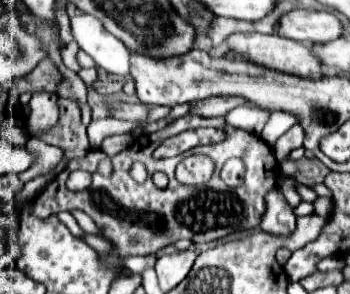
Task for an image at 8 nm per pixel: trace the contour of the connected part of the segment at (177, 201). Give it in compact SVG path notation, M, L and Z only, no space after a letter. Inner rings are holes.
M186 115L174 121L170 127L158 133L142 135L134 139L134 143L120 153L112 155L112 165L114 173L110 177L102 177L96 173L98 163L106 157L104 151L100 149L90 149L82 159L72 159L68 161L66 169L58 173L50 185L36 197L32 213L40 219L46 219L54 213L60 211L72 211L72 209L82 209L88 213L98 229L102 231L102 237L112 243L112 253L114 257L100 257L110 269L116 269L116 277L120 277L124 269L124 259L130 255L150 255L156 253L158 249L176 243L182 237L190 237L194 243L210 243L216 239L226 237L228 233L234 231L244 231L244 229L254 229L260 225L260 219L264 215L264 195L274 187L276 175L278 175L278 161L270 149L258 135L252 135L244 129L232 127L226 123L224 117L198 117L198 115ZM196 127L216 127L224 129L228 133L228 139L216 145L200 145L202 155L208 155L214 161L214 173L210 181L200 183L200 185L182 185L176 181L174 171L176 171L176 161L182 161L184 157L170 157L170 159L154 159L152 153L154 149L168 137L178 135L188 129ZM238 157L246 165L244 173L244 183L238 187L228 187L220 179L220 169L226 163L226 159ZM134 161L142 161L148 169L148 181L146 183L136 183L130 175L128 169ZM74 169L84 169L92 173L92 185L84 191L70 191L66 187L66 179ZM164 171L170 179L166 189L158 189L152 181L152 173ZM132 237L140 237L138 243L132 243Z

